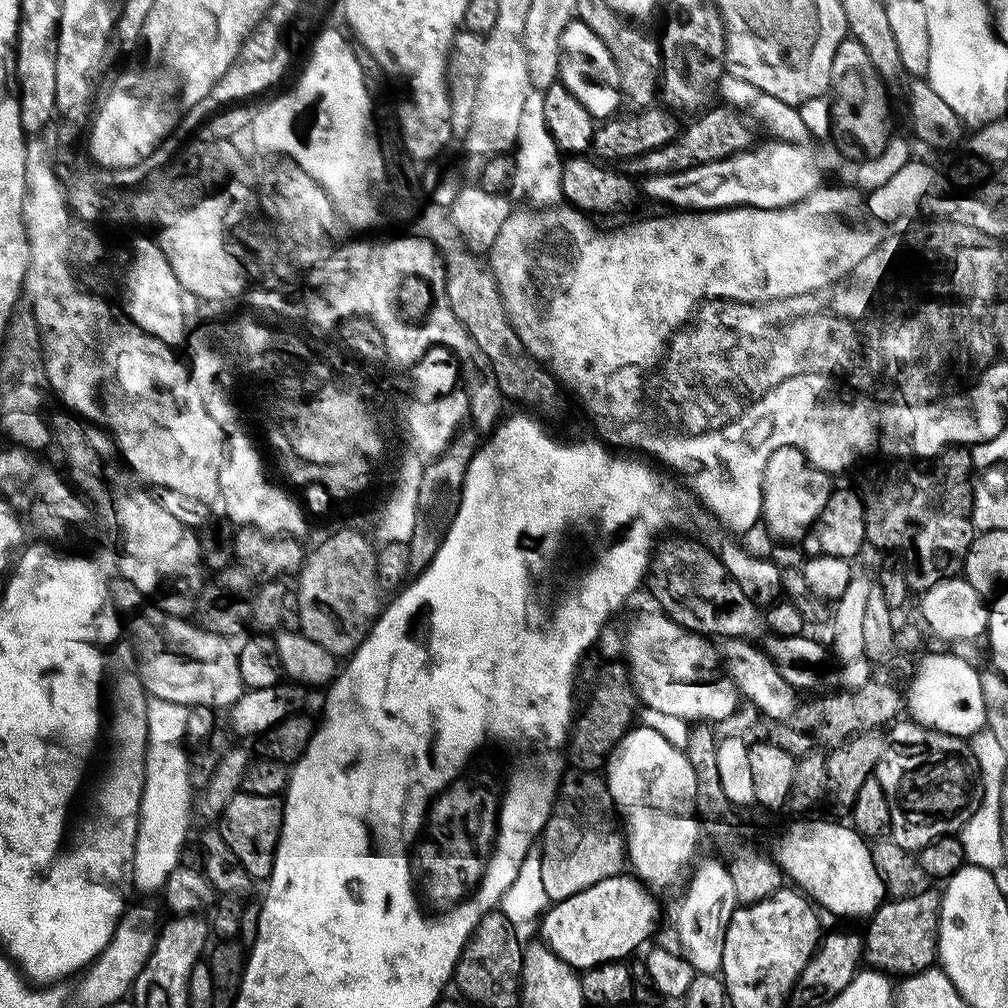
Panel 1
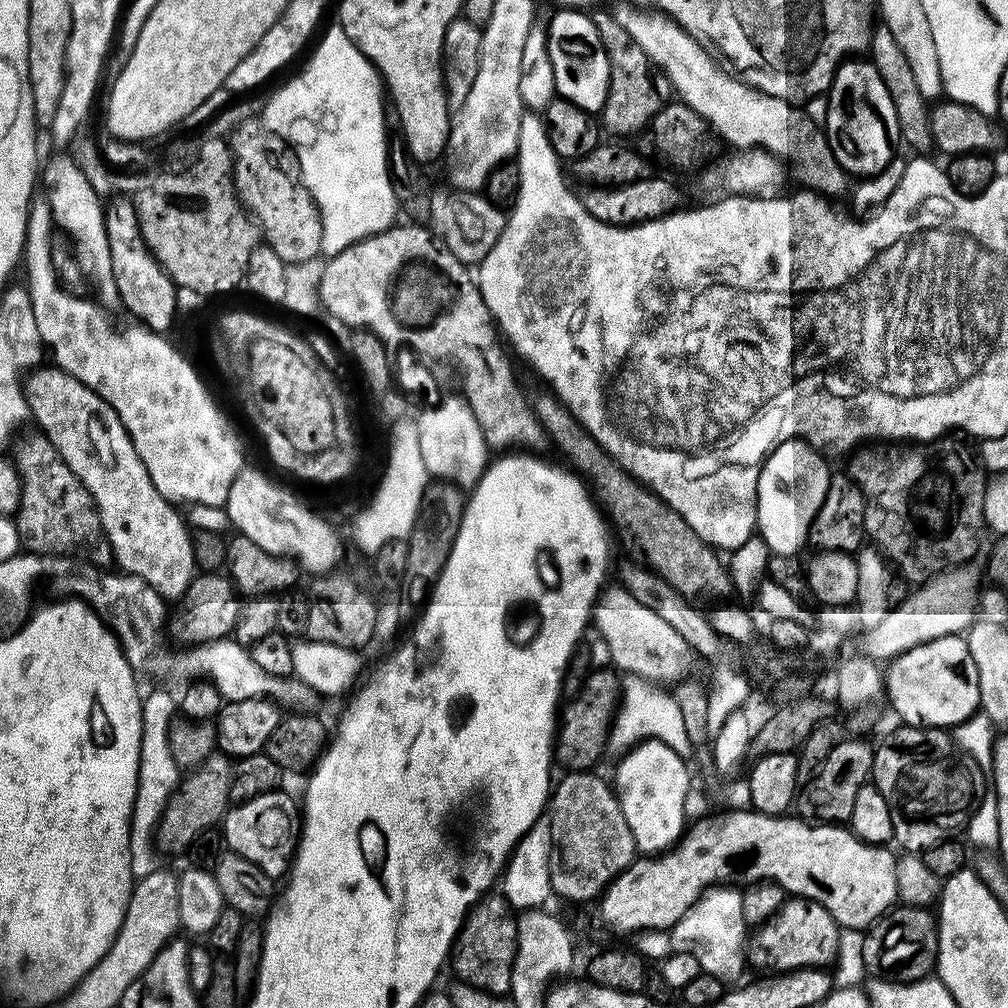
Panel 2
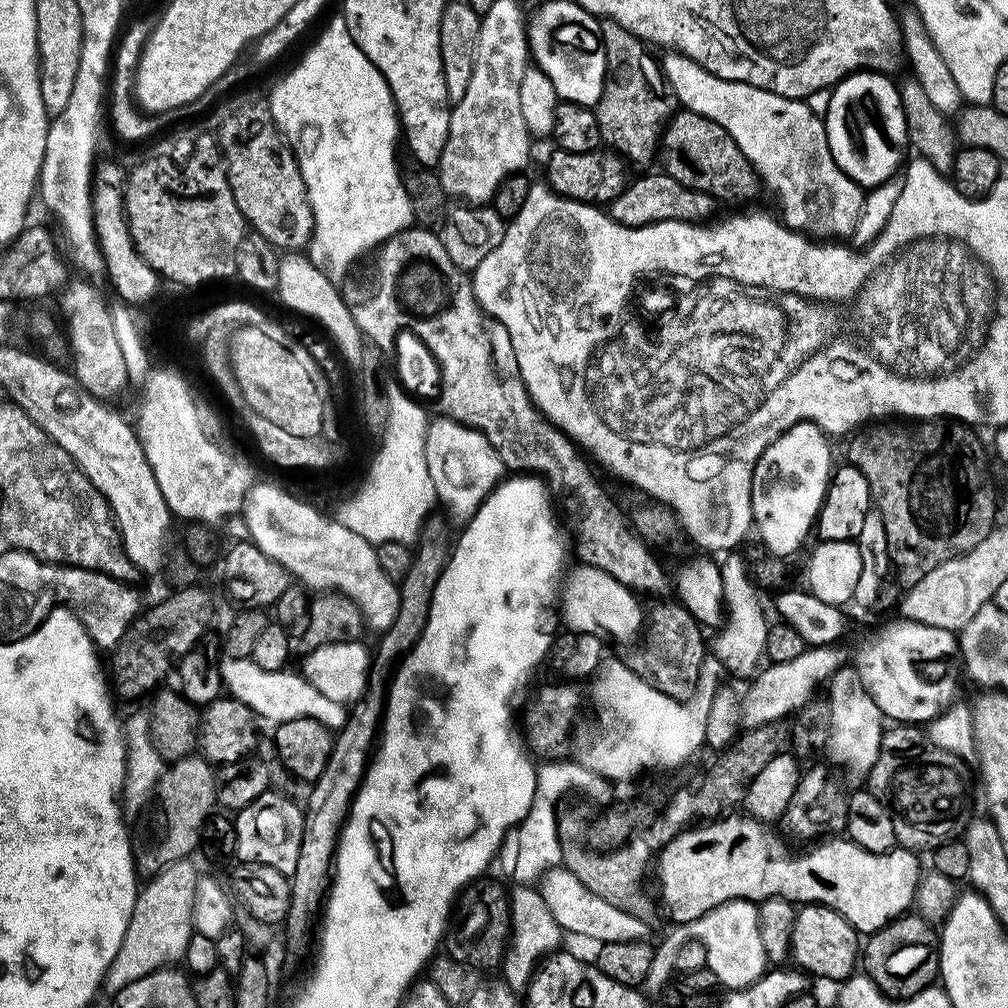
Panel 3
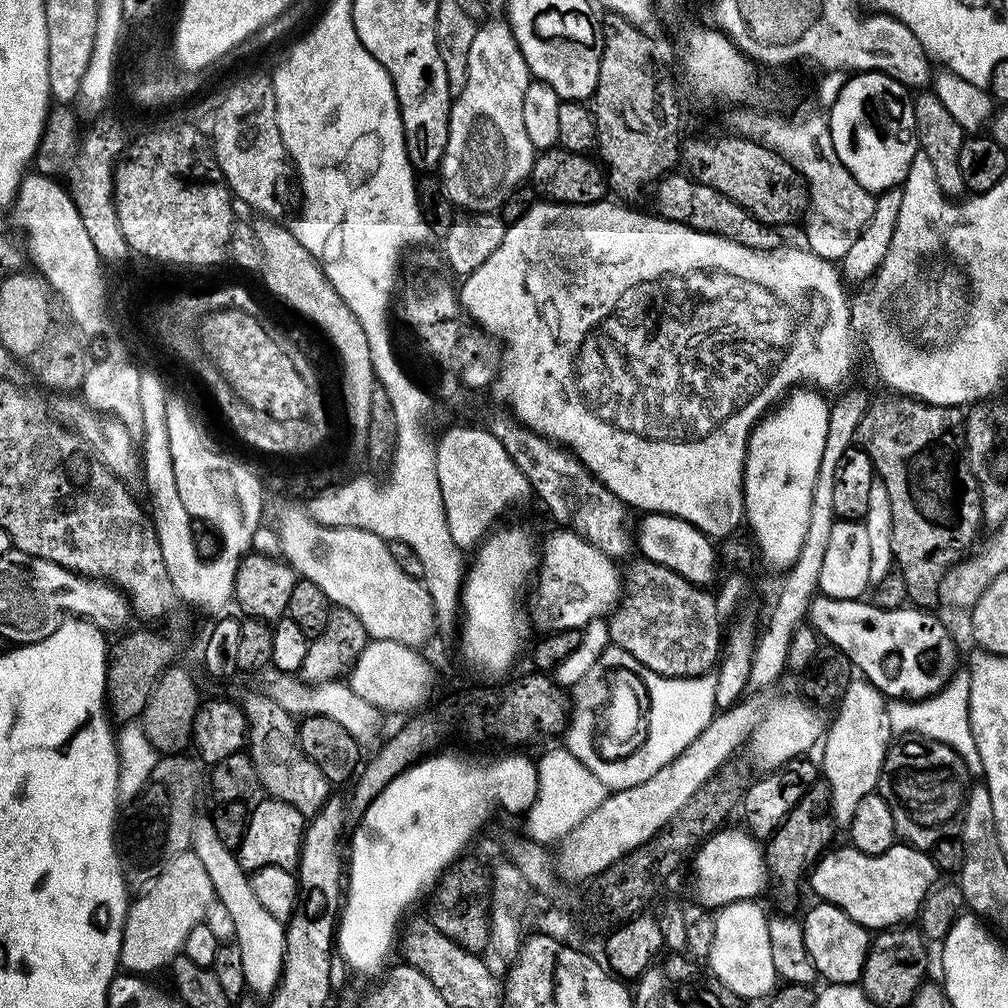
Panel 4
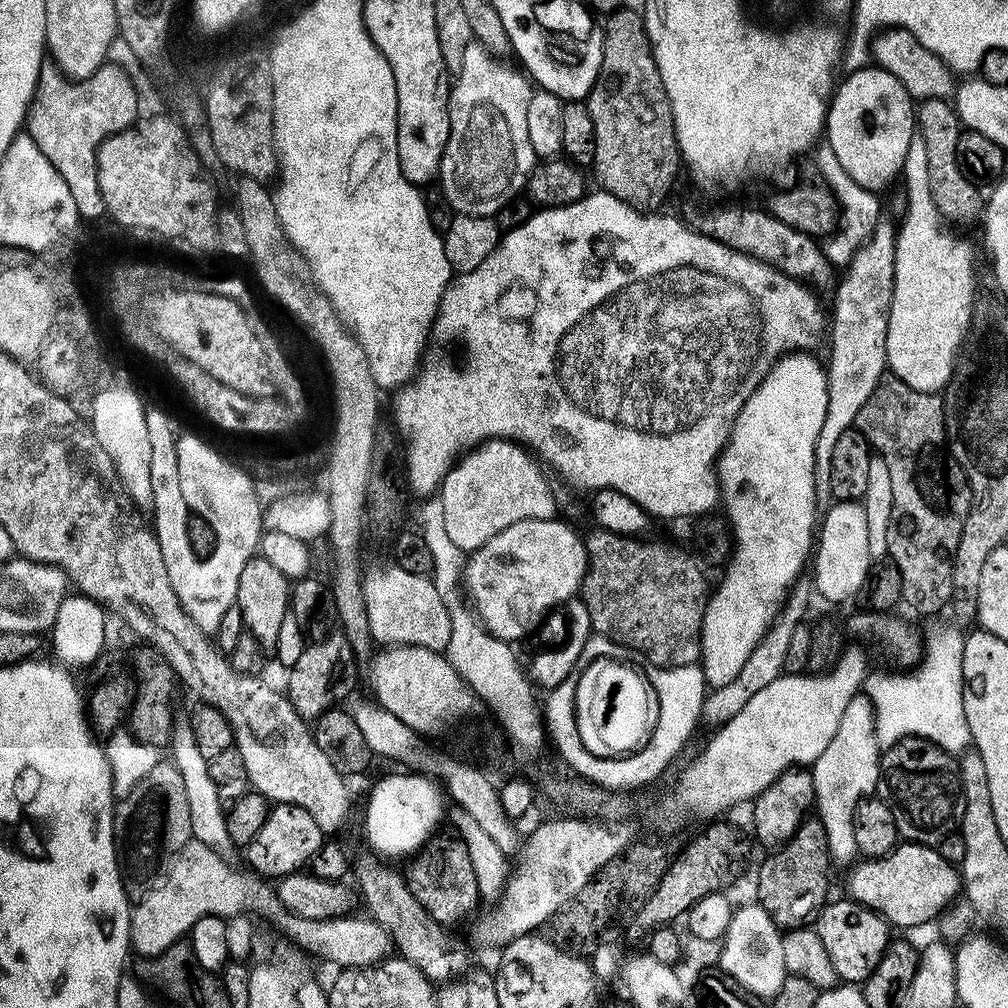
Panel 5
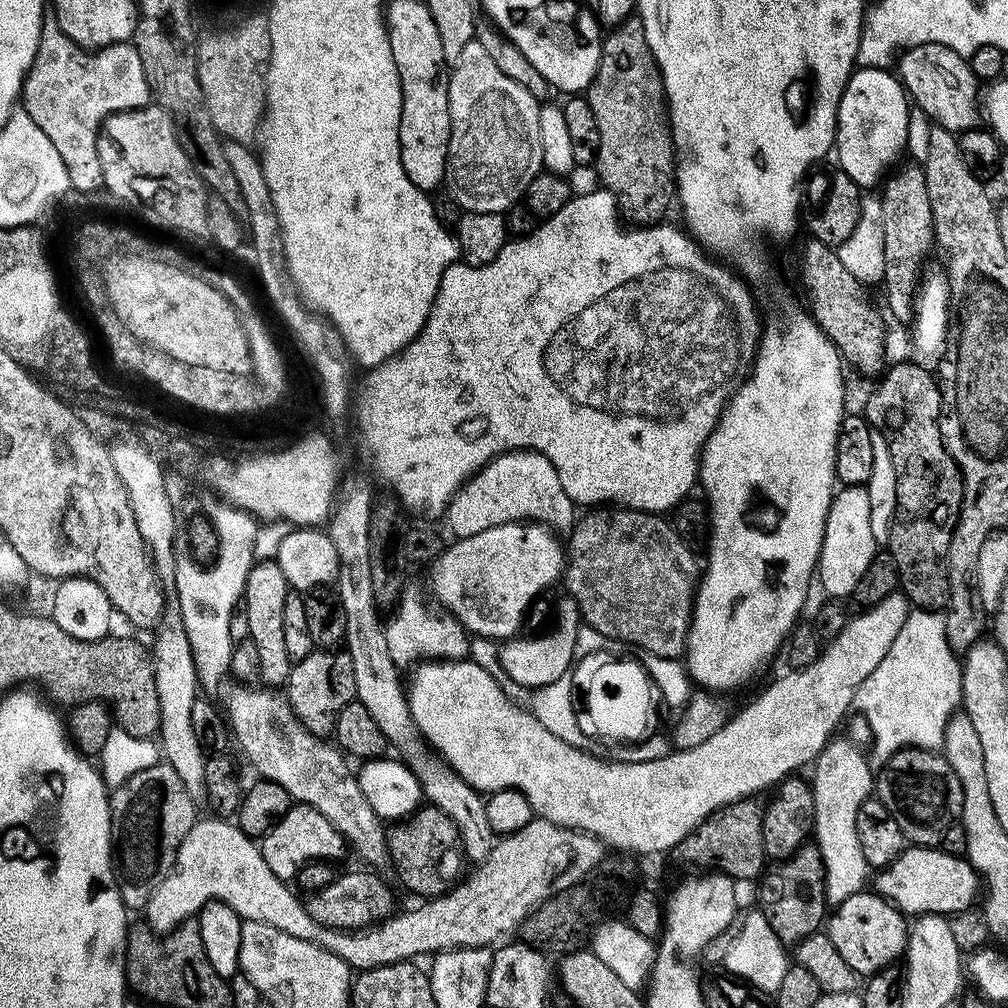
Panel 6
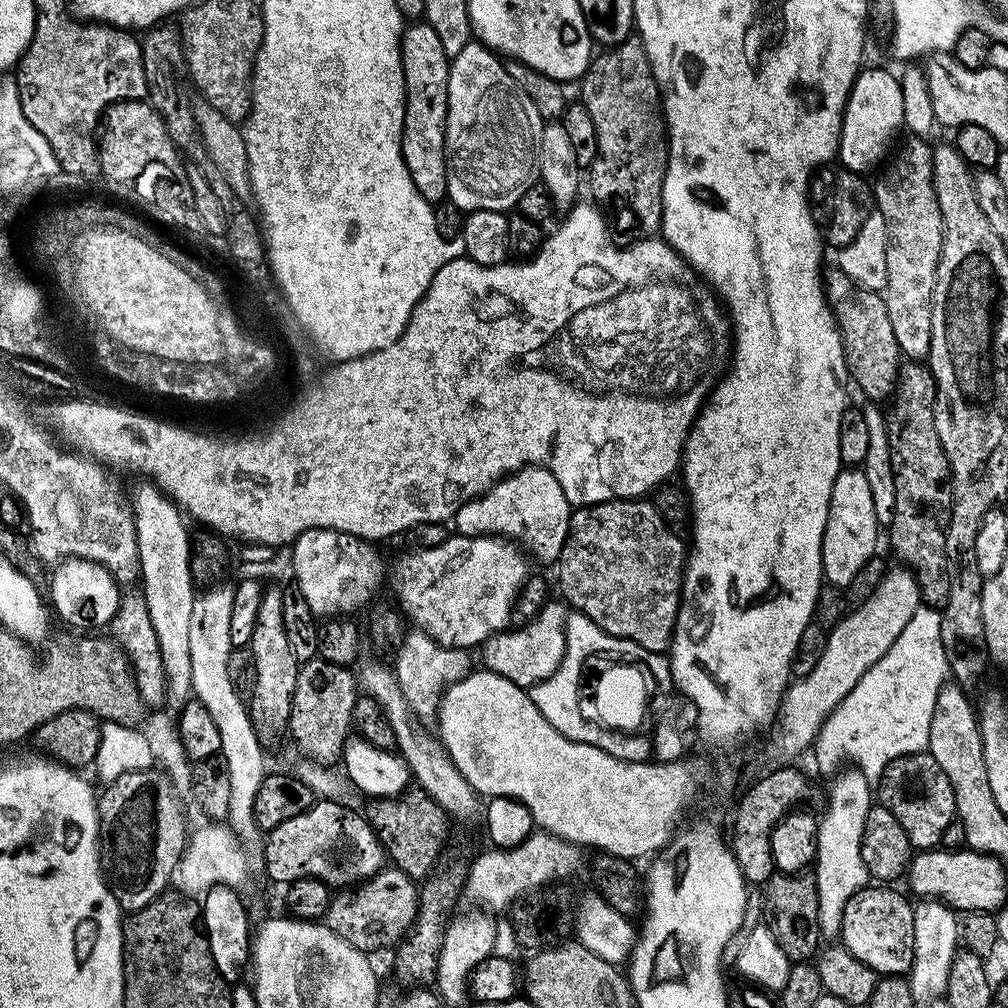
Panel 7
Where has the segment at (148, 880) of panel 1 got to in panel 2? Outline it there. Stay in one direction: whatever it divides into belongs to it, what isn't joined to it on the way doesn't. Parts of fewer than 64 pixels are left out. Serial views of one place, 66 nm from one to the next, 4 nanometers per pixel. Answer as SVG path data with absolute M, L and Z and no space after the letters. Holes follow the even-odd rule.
M152 692L143 697L142 703L142 740L140 742L140 769L138 770L138 786L132 807L132 833L130 834L130 854L132 855L132 875L139 878L157 871L154 849L156 827L160 825L160 815L168 804L168 799L176 791L181 779L182 770L174 762L174 754L170 750L168 731L178 712L178 704L168 692Z

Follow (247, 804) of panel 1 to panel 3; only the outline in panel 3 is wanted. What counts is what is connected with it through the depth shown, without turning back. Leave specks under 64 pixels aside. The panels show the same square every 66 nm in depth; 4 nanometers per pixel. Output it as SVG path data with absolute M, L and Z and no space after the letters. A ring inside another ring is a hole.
M269 790L262 798L254 798L250 806L235 813L237 861L245 864L261 864L274 870L291 874L298 862L300 843L303 840L305 809L277 790Z

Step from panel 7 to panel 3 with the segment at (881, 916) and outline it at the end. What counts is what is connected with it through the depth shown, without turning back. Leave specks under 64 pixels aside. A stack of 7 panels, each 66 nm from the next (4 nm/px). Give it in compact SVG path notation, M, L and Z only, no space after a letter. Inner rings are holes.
M806 904L795 913L790 937L790 956L799 967L813 977L825 976L828 980L843 982L853 975L858 964L858 933L855 928L834 910L821 904Z

